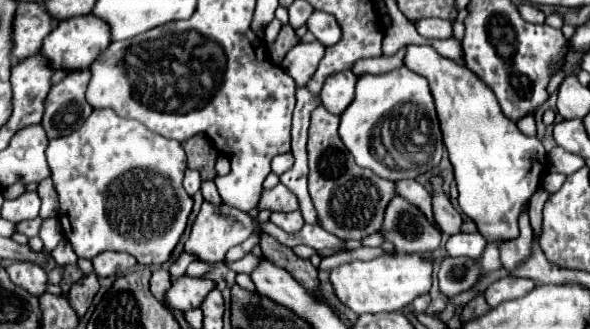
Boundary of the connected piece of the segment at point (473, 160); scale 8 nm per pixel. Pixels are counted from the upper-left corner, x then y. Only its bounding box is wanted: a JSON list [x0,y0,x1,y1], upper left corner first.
[403,45,547,243]

